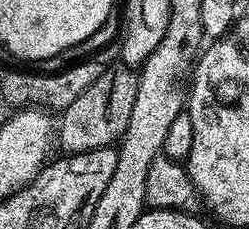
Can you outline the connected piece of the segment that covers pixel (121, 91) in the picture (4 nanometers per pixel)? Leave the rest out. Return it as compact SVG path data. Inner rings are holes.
M122 65L106 66L105 72L87 89L79 93L71 105L67 105L59 115L59 126L55 131L55 139L61 143L62 152L78 155L91 149L114 146L125 134L127 121L131 121L131 108L135 106L138 74Z

